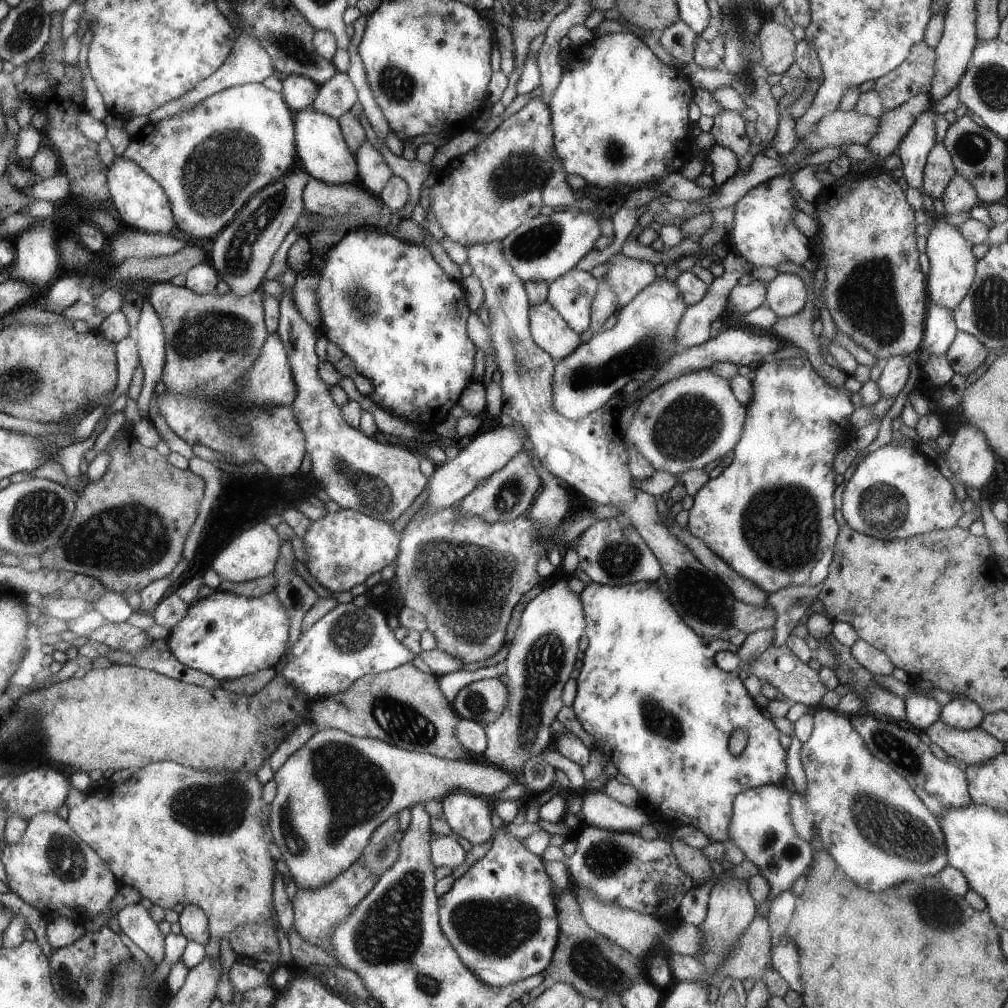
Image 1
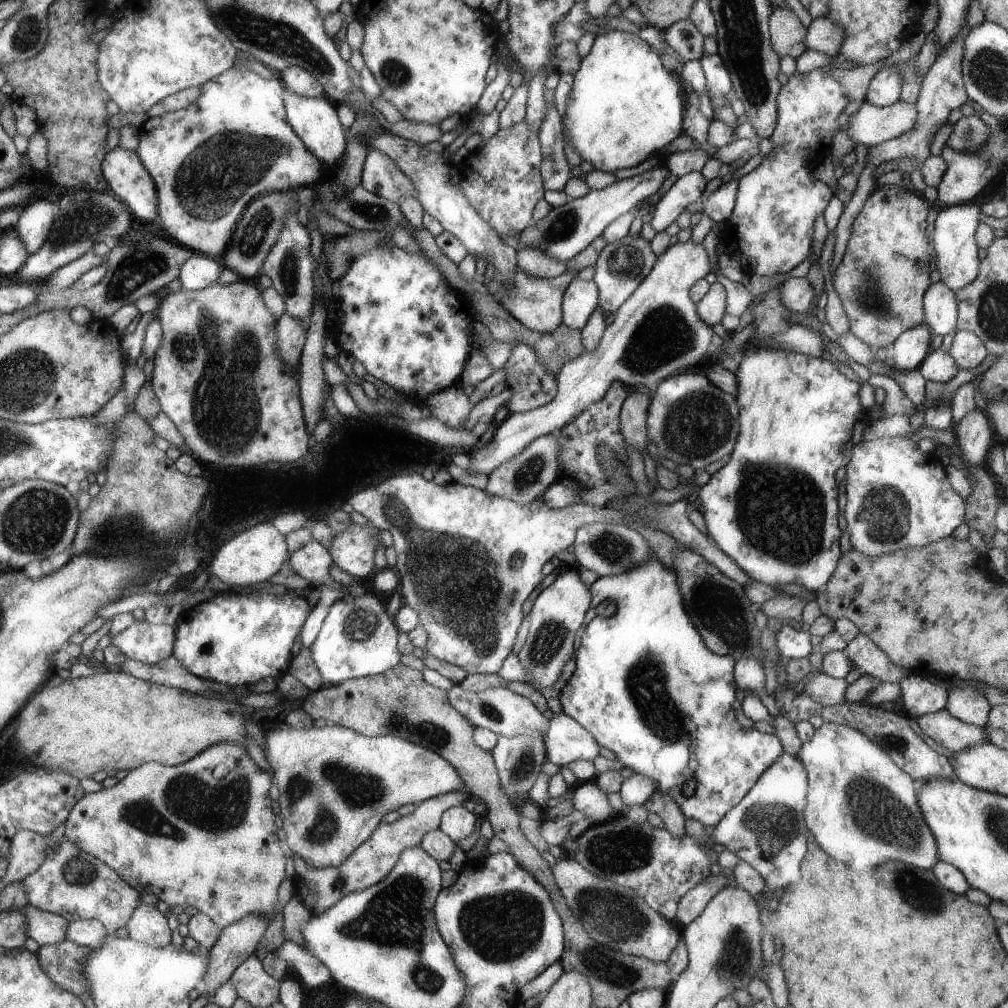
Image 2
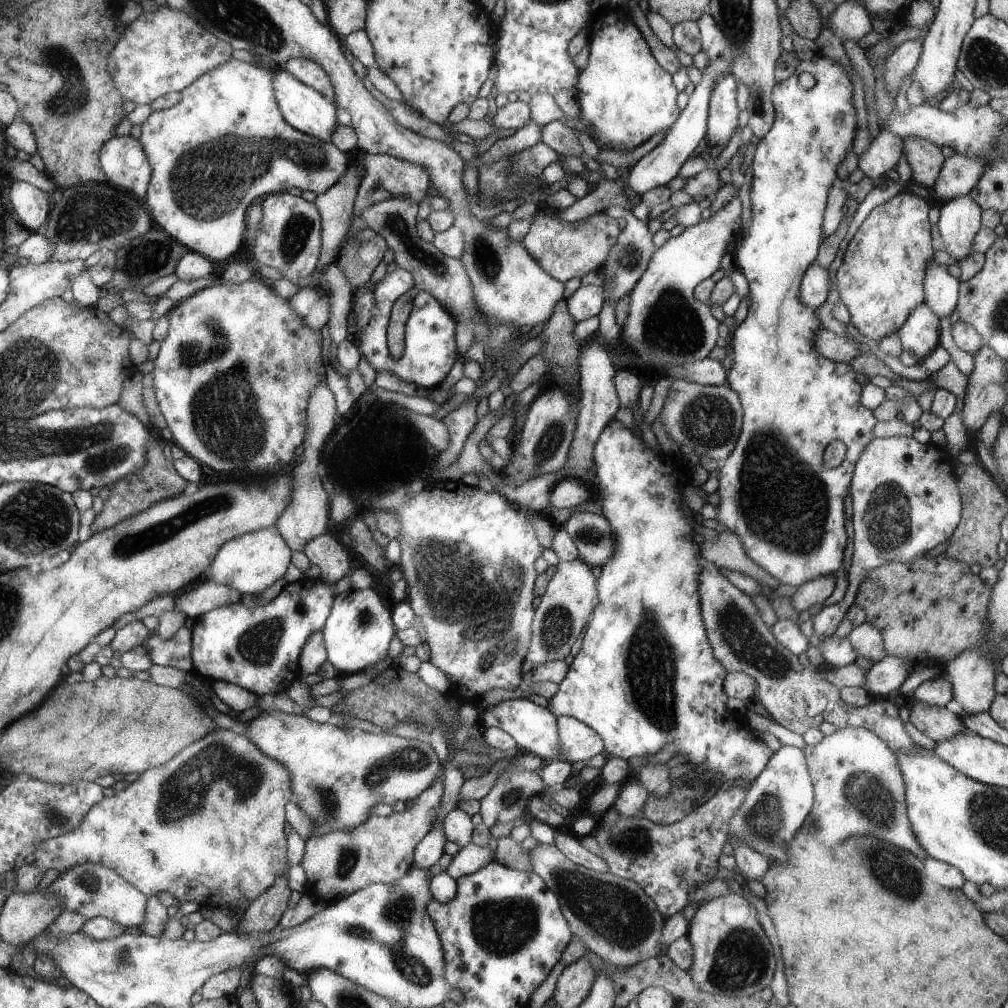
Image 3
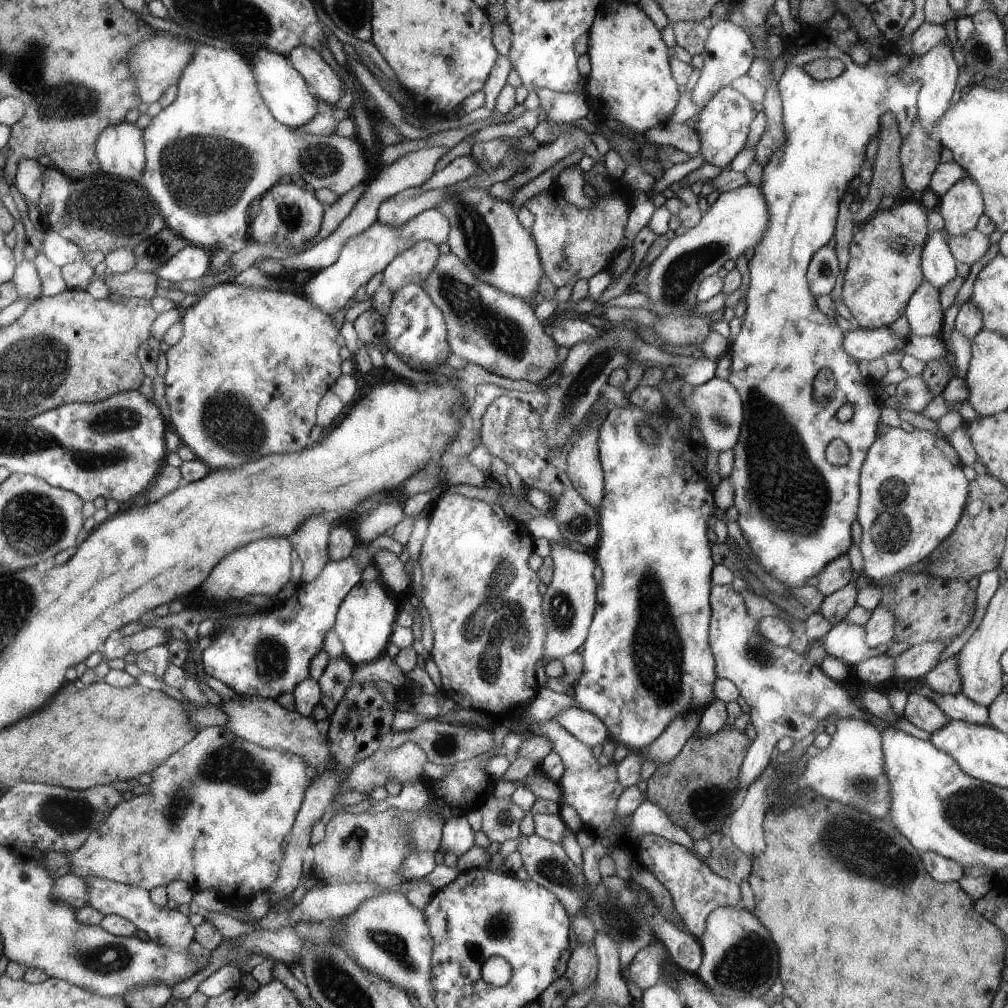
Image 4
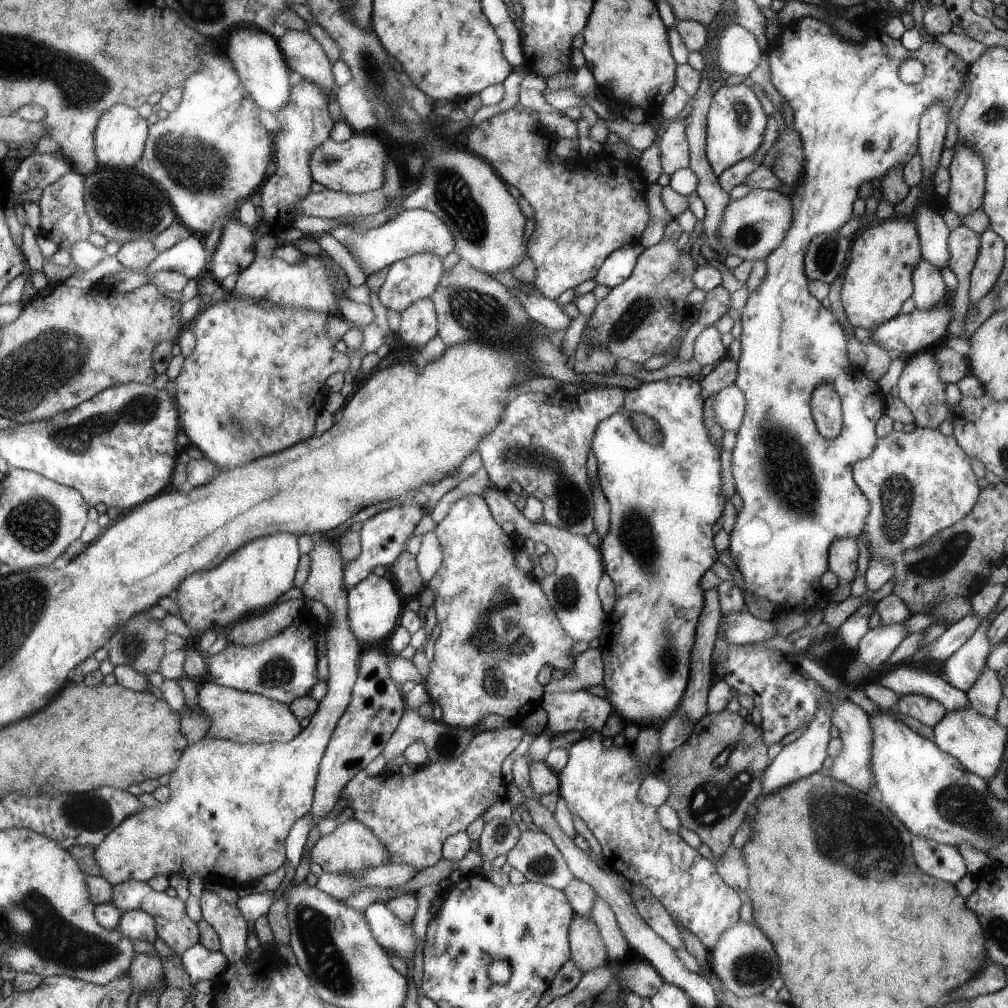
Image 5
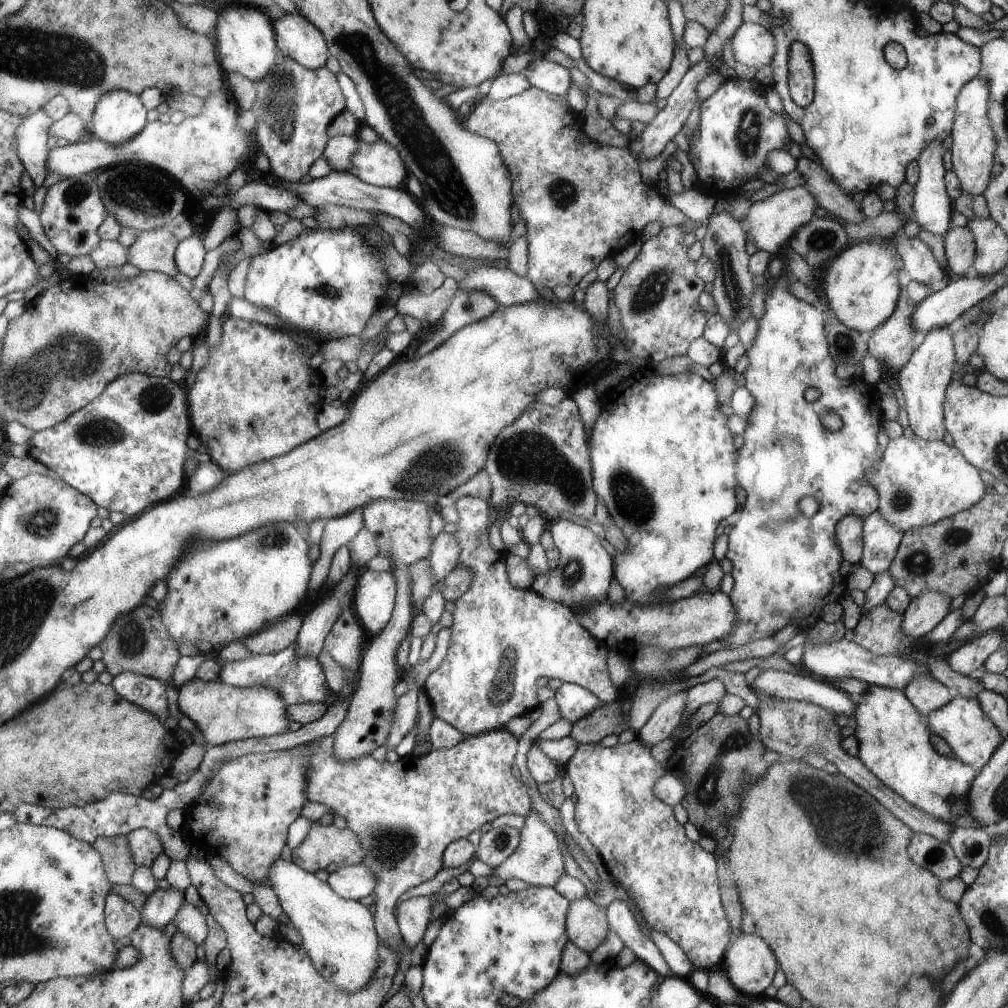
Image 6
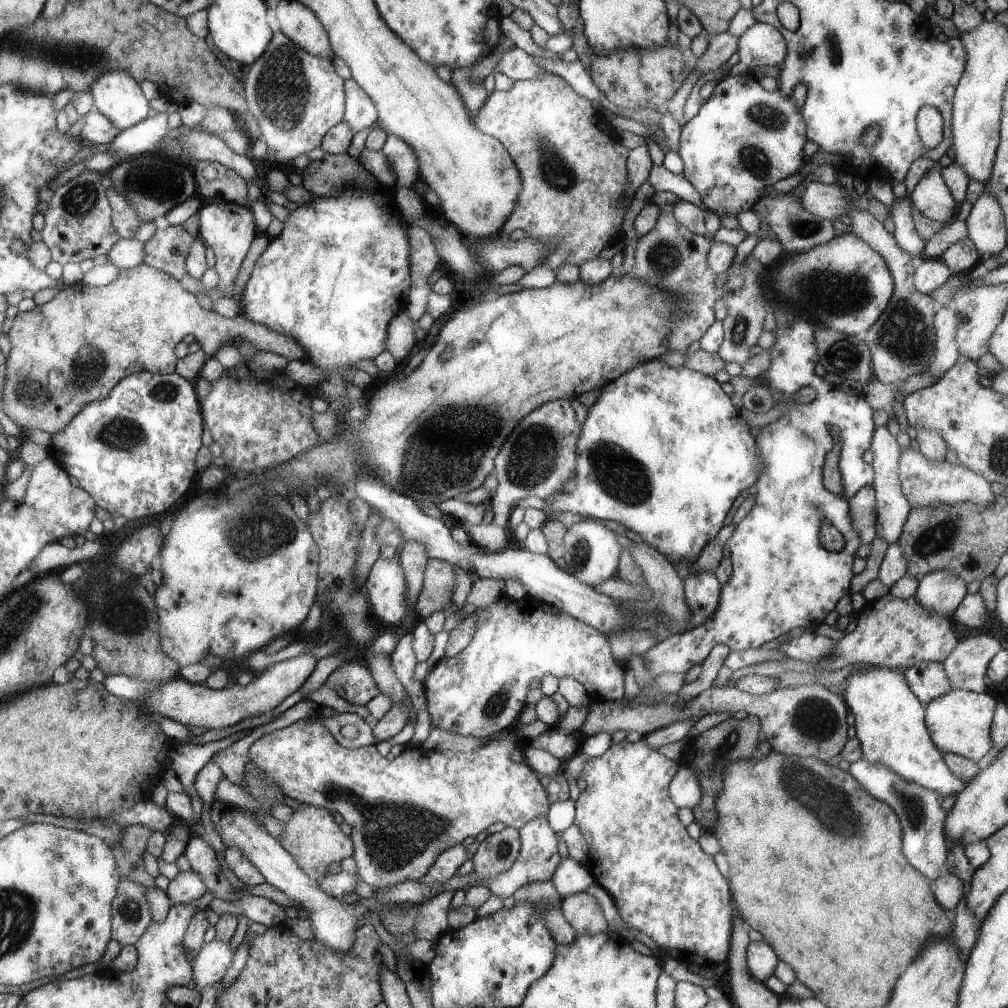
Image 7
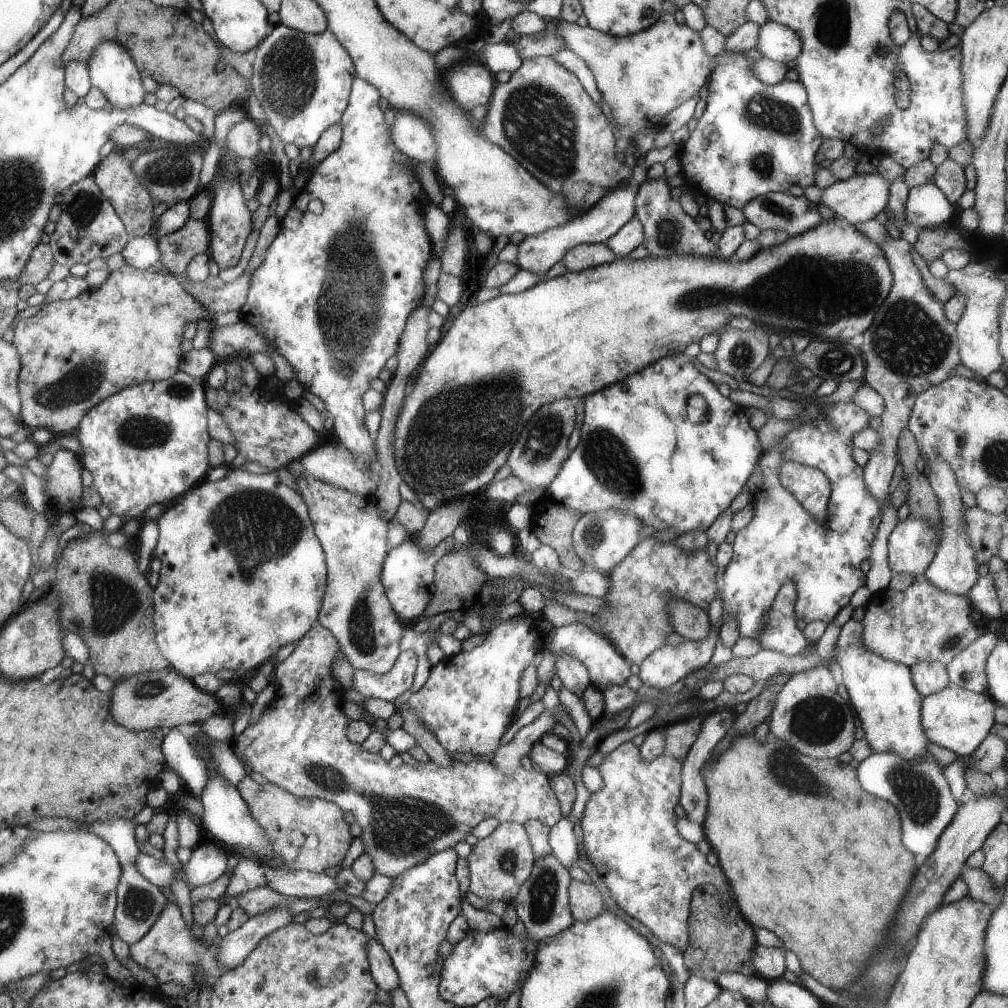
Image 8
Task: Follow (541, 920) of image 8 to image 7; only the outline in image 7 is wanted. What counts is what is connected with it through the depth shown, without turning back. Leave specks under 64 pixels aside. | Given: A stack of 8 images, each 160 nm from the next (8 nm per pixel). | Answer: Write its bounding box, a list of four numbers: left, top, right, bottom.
[514,878,577,945]

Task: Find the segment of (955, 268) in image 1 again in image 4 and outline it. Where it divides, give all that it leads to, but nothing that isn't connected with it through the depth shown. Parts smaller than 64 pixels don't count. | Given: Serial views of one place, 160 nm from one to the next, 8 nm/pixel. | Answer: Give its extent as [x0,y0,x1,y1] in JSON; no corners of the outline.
[935,175,985,237]

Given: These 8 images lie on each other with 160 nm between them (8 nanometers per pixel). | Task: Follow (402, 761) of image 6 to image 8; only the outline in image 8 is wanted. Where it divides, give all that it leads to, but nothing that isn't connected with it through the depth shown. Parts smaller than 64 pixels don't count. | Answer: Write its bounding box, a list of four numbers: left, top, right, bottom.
[233,622,564,879]

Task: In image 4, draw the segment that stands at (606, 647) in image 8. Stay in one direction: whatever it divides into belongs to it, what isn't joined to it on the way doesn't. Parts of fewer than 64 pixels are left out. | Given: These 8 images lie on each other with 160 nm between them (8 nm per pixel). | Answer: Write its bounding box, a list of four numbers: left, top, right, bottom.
[418,494,547,717]

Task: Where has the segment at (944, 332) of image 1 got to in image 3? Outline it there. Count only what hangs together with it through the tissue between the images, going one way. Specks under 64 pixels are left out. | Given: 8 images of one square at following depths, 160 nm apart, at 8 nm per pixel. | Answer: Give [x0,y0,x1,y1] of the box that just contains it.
[923,264,960,320]

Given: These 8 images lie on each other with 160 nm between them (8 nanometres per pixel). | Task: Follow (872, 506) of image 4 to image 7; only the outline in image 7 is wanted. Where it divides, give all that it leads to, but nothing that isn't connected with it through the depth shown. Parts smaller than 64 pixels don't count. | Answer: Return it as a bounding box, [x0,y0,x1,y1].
[899,448,996,507]

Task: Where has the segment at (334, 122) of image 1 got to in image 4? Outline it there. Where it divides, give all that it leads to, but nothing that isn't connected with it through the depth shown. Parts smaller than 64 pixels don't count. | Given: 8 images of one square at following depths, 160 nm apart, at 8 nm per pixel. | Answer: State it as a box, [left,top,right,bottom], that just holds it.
[249,49,318,129]

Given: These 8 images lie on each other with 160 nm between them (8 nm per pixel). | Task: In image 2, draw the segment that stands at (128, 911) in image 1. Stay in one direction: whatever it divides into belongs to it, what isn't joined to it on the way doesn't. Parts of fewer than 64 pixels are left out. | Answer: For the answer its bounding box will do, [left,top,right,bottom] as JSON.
[125,902,173,946]

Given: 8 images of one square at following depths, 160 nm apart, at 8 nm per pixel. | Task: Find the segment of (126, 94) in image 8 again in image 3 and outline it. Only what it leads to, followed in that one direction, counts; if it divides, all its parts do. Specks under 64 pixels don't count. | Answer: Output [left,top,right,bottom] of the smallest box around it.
[99,136,151,200]

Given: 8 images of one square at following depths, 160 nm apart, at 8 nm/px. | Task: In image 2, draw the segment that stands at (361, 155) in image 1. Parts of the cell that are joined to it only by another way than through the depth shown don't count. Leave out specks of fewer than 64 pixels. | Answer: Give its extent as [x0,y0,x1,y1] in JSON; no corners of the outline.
[361,149,418,203]

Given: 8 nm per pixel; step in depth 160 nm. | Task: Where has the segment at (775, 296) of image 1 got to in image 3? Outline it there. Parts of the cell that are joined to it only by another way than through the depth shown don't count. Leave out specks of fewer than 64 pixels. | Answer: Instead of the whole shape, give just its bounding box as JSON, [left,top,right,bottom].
[799,264,830,310]

